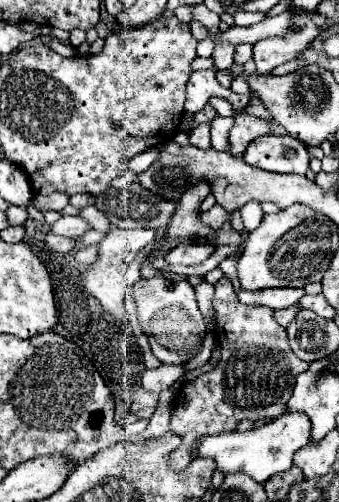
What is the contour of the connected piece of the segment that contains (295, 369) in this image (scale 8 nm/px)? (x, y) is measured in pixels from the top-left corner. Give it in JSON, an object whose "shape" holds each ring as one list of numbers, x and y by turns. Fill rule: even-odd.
{"shape":[[225,276,215,284,213,308,215,338,221,348,221,360,215,370,187,382,175,396,171,430,183,440,183,444,169,456,169,468,175,472,181,472,193,460,195,444,185,442,195,442,205,434,233,432,243,418,261,420,281,416,287,400,291,398,297,374,309,368,307,362,299,360,291,352,283,326,279,326,273,318,273,310,241,304,235,296,233,284]]}

